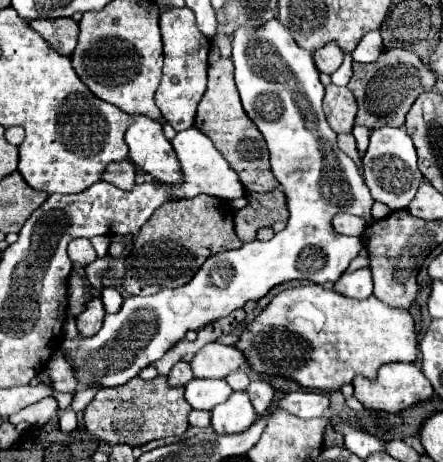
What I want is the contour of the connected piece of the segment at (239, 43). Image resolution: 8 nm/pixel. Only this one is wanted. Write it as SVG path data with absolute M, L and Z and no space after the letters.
M273 18L259 28L241 26L235 30L235 34L233 34L233 64L235 64L235 84L241 94L243 110L247 112L247 116L257 124L259 132L263 134L267 148L271 152L271 170L273 170L275 178L279 180L279 184L283 186L283 192L287 198L287 208L289 208L287 226L285 226L285 230L277 232L267 242L255 240L255 242L243 244L237 250L227 250L227 252L209 256L209 260L201 266L201 270L185 286L179 286L175 290L161 290L151 296L127 296L117 314L105 316L103 328L93 338L77 336L73 340L65 340L63 352L67 352L67 356L73 362L77 362L75 376L81 384L111 386L111 388L125 384L127 380L135 378L141 368L159 360L189 330L199 330L205 324L231 314L233 310L241 308L247 300L263 298L277 284L283 284L289 280L309 280L315 284L337 282L341 278L341 274L345 272L345 268L351 264L351 260L363 248L363 240L337 234L331 224L333 216L339 212L346 212L365 218L369 225L374 221L371 216L371 206L375 200L386 204L391 210L405 210L409 206L409 202L415 198L419 184L423 182L423 174L417 168L415 146L409 140L409 134L405 132L403 126L401 128L383 126L383 128L371 132L369 150L362 158L364 167L363 176L361 176L361 170L355 166L355 162L339 150L335 132L331 130L331 126L325 120L325 114L321 108L325 90L323 90L323 84L319 82L319 70L313 62L313 52L299 48L297 42L291 38L289 28L283 26L279 18Z

